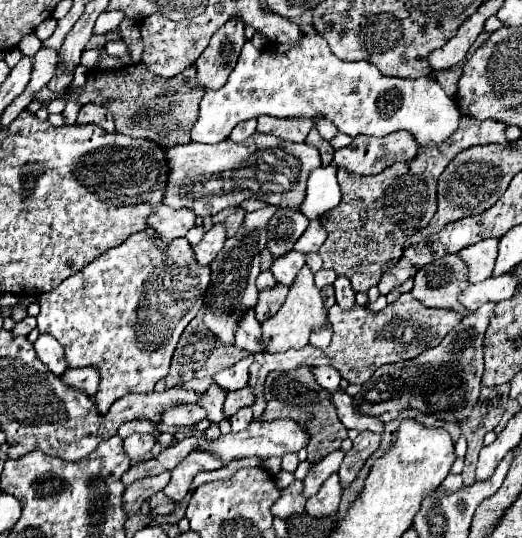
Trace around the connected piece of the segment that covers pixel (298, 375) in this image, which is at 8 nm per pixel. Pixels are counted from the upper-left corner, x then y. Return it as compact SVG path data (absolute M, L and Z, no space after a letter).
M301 366L299 370L291 372L271 372L271 398L267 402L267 410L263 414L265 420L279 420L289 418L299 422L309 434L311 442L307 446L309 462L315 464L325 454L331 454L341 448L341 442L347 438L347 428L339 422L335 404L331 402L331 392L321 388L311 372L309 366Z

